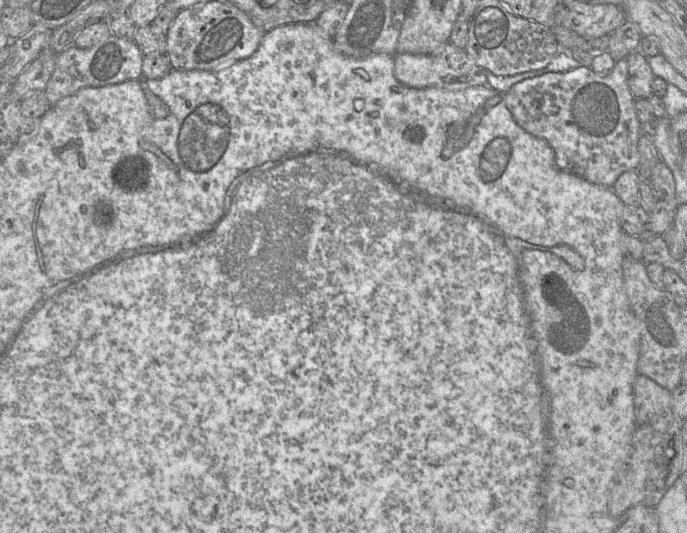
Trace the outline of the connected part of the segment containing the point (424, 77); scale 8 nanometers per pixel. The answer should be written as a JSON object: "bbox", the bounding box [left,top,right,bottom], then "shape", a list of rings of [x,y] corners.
{"bbox":[394,42,487,89],"shape":[[[447,42],[439,50],[430,54],[396,53],[394,56],[394,76],[403,85],[424,89],[463,89],[487,84],[485,71],[478,67],[464,49]]]}

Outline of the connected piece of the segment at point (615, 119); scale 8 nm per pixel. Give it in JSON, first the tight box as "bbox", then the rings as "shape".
{"bbox":[504,58,642,187],"shape":[[[626,58],[618,60],[610,74],[607,76],[598,75],[590,67],[580,66],[566,72],[550,72],[541,76],[525,79],[514,84],[506,93],[504,93],[504,99],[515,122],[526,132],[544,139],[552,147],[555,153],[556,165],[563,171],[576,174],[592,183],[612,187],[622,173],[629,170],[637,170],[640,166],[638,141],[642,133],[642,125],[637,118],[635,111],[635,98],[633,97],[628,85],[628,64]]]}

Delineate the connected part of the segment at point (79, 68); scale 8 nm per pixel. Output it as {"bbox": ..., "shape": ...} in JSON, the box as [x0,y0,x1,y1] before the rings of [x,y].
{"bbox":[44,34,143,106],"shape":[[[113,34],[88,49],[71,45],[57,56],[55,69],[44,90],[49,106],[85,87],[102,87],[141,77],[143,57],[133,40]]]}

